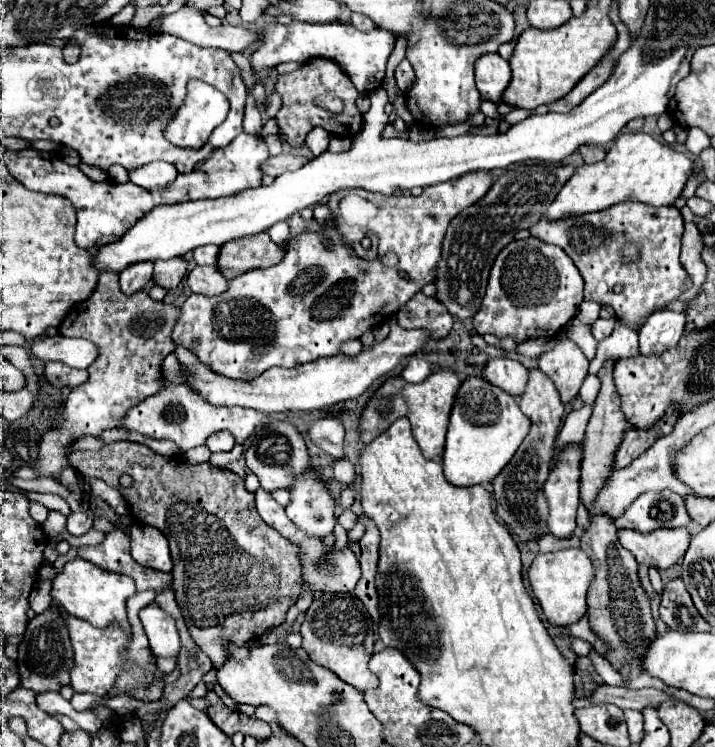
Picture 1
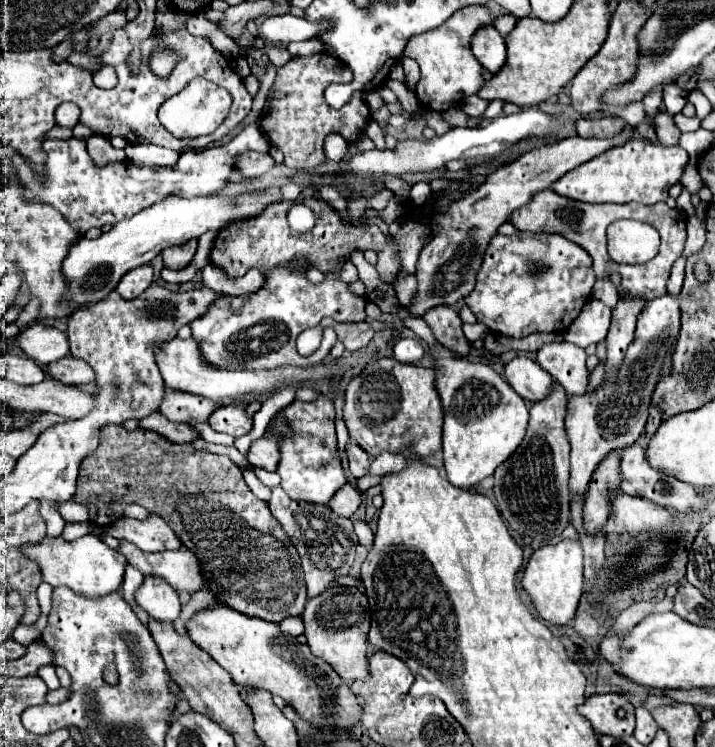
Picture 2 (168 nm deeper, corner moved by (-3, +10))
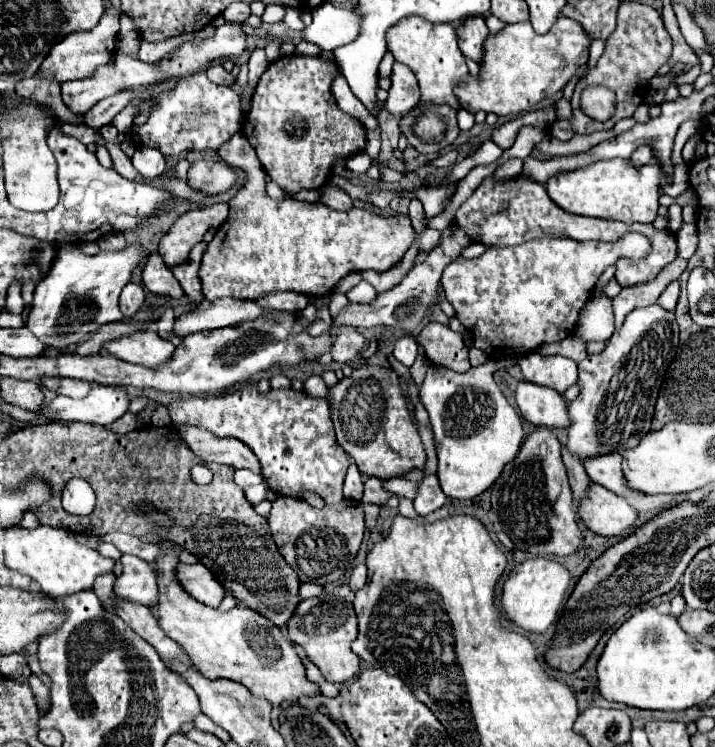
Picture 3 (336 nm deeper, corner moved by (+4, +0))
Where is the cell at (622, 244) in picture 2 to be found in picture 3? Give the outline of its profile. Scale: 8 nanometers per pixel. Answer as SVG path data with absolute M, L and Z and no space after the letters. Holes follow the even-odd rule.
M627 232L615 242L575 242L569 238L529 240L521 246L491 246L479 258L455 260L445 268L441 288L455 308L459 322L473 334L473 346L495 354L523 356L545 342L573 334L579 310L607 266L621 258L643 260L651 242L639 232Z

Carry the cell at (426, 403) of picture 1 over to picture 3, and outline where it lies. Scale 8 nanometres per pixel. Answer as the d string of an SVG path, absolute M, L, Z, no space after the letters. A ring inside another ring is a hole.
M359 366L349 378L331 388L333 426L337 442L355 460L359 470L375 478L403 476L411 468L423 468L427 462L419 430L407 408L399 376L385 366Z

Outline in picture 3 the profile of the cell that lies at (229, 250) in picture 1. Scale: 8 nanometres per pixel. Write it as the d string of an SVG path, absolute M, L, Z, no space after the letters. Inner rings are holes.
M241 132L227 140L217 152L227 164L245 168L247 182L237 196L229 200L229 218L217 228L215 238L203 254L199 278L207 300L225 296L253 300L253 296L273 290L325 296L333 292L339 278L349 272L387 272L401 262L413 244L415 232L405 214L399 214L399 218L381 218L375 212L359 208L339 212L323 202L309 204L269 198L265 194L265 170Z

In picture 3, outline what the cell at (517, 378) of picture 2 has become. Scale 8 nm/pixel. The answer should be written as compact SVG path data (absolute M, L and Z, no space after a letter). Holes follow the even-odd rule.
M519 380L515 388L515 400L521 416L535 426L565 428L565 424L569 424L567 402L553 388Z

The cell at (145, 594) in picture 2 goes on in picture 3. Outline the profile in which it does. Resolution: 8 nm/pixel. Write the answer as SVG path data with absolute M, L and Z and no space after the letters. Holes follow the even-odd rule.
M129 554L121 556L121 564L123 574L115 580L115 594L123 600L145 604L149 610L153 610L159 604L159 588L153 566Z

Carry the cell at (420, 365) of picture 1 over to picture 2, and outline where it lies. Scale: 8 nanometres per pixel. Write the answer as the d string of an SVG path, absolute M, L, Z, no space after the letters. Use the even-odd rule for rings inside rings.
M400 338L394 346L394 358L404 364L414 364L424 356L424 348L414 338Z

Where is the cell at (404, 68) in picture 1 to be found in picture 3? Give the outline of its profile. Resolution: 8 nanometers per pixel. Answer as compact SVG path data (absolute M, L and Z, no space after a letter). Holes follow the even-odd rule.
M395 62L391 82L393 84L389 88L387 100L383 102L383 110L391 112L395 116L403 116L417 106L417 96L419 96L417 80L415 80L413 72L409 72L409 68Z

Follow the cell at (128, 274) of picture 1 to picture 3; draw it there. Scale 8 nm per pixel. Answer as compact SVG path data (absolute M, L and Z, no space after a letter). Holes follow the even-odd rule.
M129 282L129 284L123 288L121 296L119 296L119 310L123 312L123 316L131 318L131 316L141 308L143 300L145 300L143 288L141 288L139 284Z

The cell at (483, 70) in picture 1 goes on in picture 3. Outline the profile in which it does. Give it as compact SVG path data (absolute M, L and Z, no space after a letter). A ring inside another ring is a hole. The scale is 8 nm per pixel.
M473 16L473 20L467 20L465 24L461 24L457 28L457 36L459 36L459 50L467 58L481 64L481 60L485 56L485 40L489 36L489 30L485 26L485 18Z

